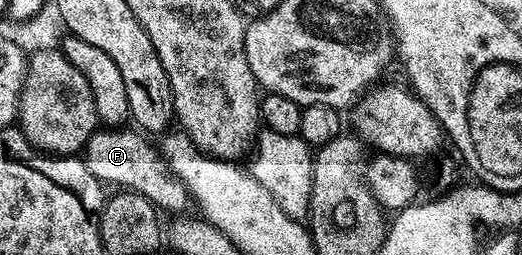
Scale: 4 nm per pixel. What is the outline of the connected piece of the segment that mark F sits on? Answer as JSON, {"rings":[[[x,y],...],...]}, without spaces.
{"rings":[[[106,126],[95,131],[84,149],[84,159],[88,170],[92,170],[94,177],[102,181],[103,185],[118,184],[114,186],[122,190],[139,192],[163,213],[185,213],[182,211],[188,206],[191,207],[192,197],[190,191],[184,186],[184,182],[170,169],[170,163],[161,151],[155,145],[153,148],[146,141],[149,139],[141,131],[125,132],[126,130],[122,126]]]}

